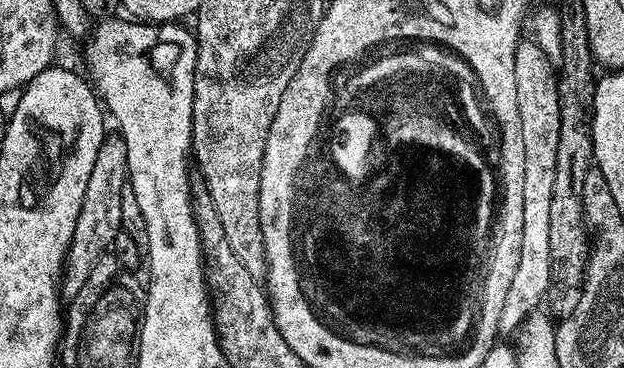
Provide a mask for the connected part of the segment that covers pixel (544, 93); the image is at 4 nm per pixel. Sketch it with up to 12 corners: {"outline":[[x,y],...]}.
{"outline":[[514,55],[522,119],[522,251],[502,303],[515,334],[552,284],[550,199],[560,138],[553,58]]}

